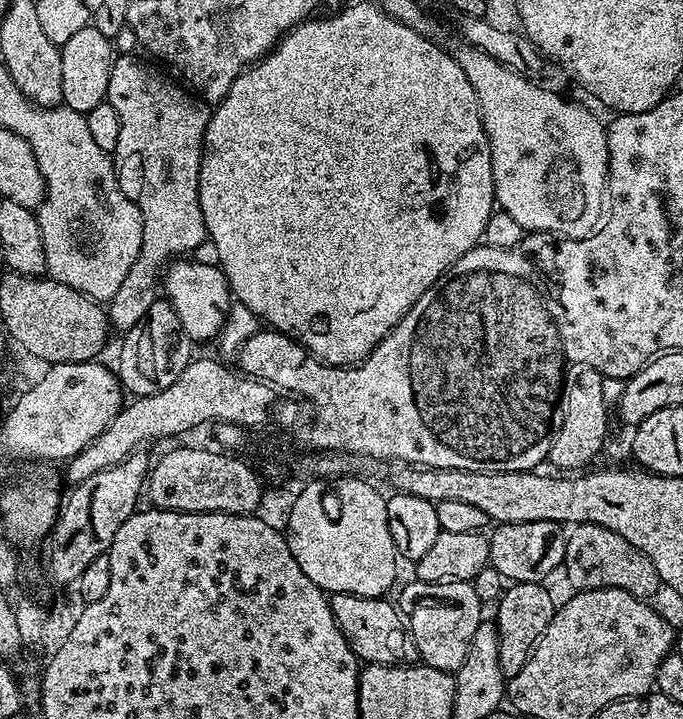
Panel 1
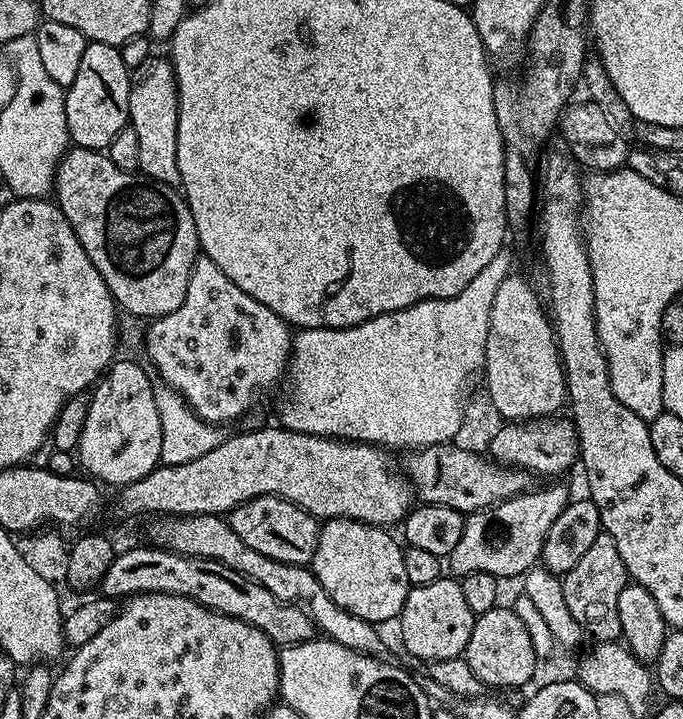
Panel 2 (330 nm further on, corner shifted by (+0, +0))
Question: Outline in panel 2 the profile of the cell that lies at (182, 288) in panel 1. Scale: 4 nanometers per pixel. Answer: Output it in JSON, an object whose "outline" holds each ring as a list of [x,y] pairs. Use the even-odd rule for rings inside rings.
{"outline":[[[72,146],[56,168],[54,200],[123,311],[155,318],[182,306],[200,239],[188,201],[173,185],[118,170],[103,151]]]}

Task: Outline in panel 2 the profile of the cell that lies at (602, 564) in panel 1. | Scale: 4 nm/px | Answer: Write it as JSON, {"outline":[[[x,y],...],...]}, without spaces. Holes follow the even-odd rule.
{"outline":[[[601,530],[598,538],[582,554],[582,559],[578,561],[578,566],[574,570],[565,572],[564,581],[564,601],[566,610],[579,622],[581,629],[593,636],[596,642],[616,642],[621,639],[620,623],[618,622],[618,594],[630,582],[630,577],[626,566],[622,562],[622,557],[618,554],[618,546],[614,546],[614,538],[610,534]]]}

